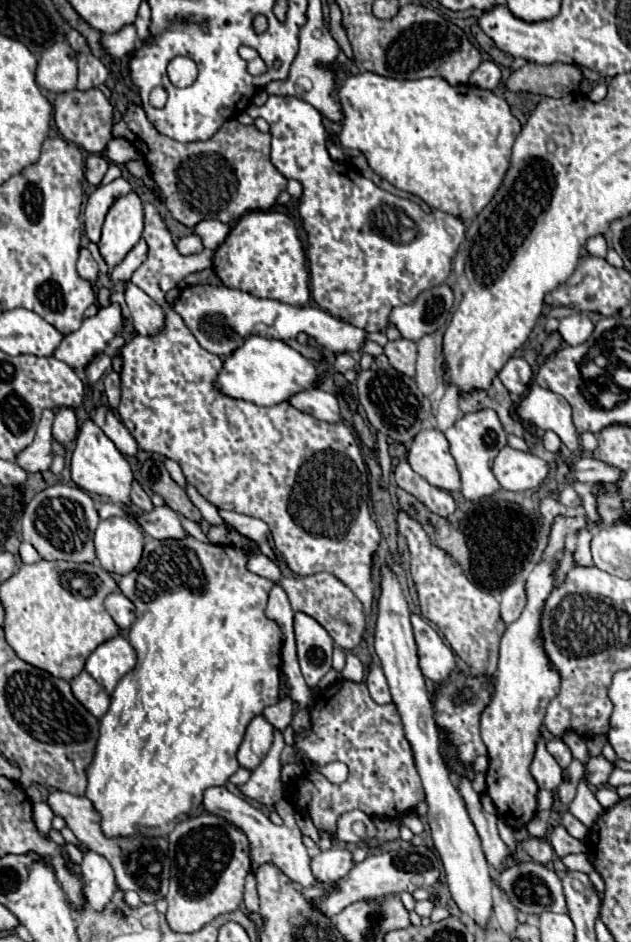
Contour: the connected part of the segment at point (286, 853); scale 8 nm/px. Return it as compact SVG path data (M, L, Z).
M210 787L206 793L204 793L204 807L208 813L212 815L220 815L224 819L228 819L230 823L234 823L236 827L240 827L248 841L250 841L250 849L252 849L252 859L254 859L254 867L258 865L264 865L264 863L272 863L276 865L284 875L288 875L292 881L300 883L302 887L310 887L310 885L316 885L316 887L332 887L332 883L316 883L316 879L312 877L312 871L310 871L310 857L308 857L308 849L306 845L302 843L302 833L298 829L294 817L294 807L285 799L281 799L275 804L275 810L282 818L282 825L274 825L262 811L258 811L256 807L252 807L246 799L230 793L228 789L224 787Z

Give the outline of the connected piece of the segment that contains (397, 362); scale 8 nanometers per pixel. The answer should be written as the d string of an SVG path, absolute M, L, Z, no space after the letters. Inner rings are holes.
M408 339L388 341L384 345L384 353L396 371L408 377L414 377L416 373L416 343L414 341L408 341Z

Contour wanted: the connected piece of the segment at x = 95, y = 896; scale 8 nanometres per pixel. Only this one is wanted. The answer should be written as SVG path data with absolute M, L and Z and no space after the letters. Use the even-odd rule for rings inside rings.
M88 851L84 855L80 871L84 881L84 897L88 905L94 911L104 911L118 889L110 863L102 855Z

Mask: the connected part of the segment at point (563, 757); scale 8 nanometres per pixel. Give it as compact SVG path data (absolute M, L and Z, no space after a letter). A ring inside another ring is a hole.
M552 739L552 741L548 741L548 753L556 759L556 763L558 763L562 769L566 769L566 767L570 765L570 761L572 761L572 753L570 753L568 745L566 745L562 739Z

